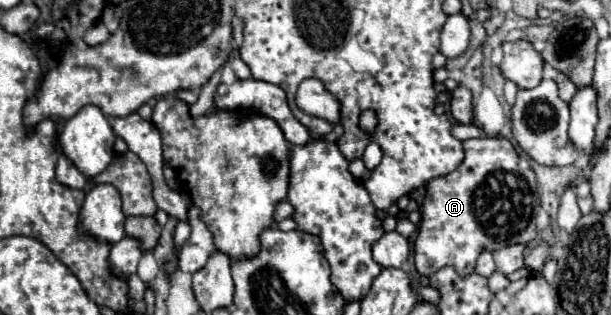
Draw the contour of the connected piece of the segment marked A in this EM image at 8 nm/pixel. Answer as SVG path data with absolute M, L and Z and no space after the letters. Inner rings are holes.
M466 139L464 161L448 175L436 177L426 183L426 197L422 205L422 221L418 227L418 239L414 243L414 263L420 275L432 275L442 267L454 267L460 277L474 273L476 259L482 251L498 251L508 245L528 245L536 239L540 195L538 181L532 169L522 171L518 167L518 153L508 139Z

